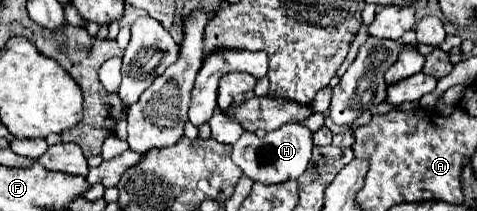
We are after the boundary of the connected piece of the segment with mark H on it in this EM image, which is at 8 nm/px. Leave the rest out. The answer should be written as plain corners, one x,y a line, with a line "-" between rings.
283,124
281,128
267,132
263,138
257,138
253,132
243,132
241,138
233,144
231,160
241,168
243,176
261,184
281,184
287,180
297,180
311,160
313,138
311,132
301,124

